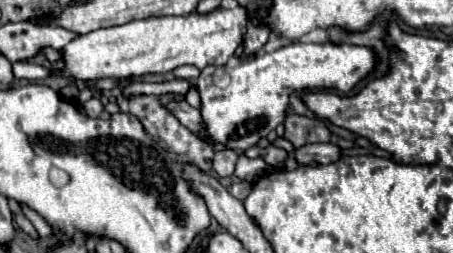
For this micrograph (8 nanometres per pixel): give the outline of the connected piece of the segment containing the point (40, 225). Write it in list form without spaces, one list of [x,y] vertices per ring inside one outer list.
[[[21,204],[21,209],[41,237],[50,237],[52,235],[51,227],[37,212],[24,204]]]

